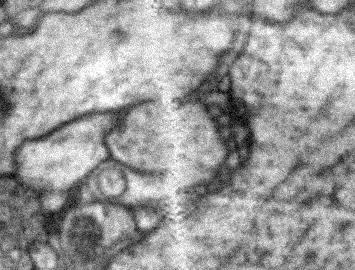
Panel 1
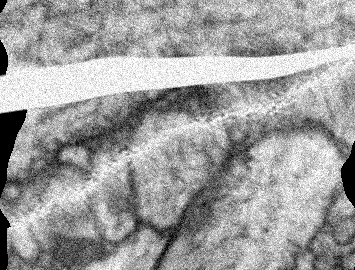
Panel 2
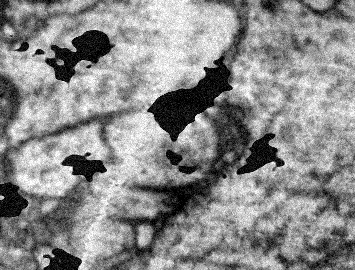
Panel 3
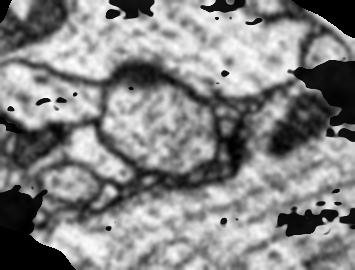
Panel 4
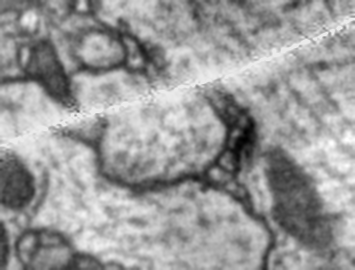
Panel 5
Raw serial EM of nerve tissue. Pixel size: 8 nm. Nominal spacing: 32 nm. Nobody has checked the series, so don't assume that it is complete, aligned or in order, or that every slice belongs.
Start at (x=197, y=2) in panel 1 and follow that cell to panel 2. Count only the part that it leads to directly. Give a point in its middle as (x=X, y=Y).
(x=342, y=207)

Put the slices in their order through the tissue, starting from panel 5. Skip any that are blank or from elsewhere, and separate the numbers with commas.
5, 4, 2, 3, 1

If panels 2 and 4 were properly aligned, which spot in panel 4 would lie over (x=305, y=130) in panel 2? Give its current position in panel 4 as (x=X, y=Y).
(x=282, y=81)

